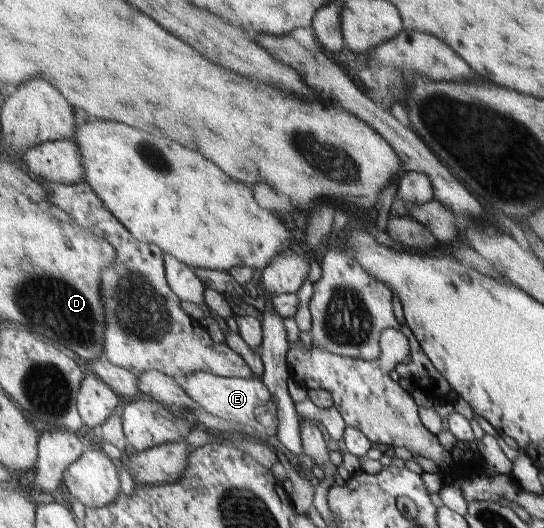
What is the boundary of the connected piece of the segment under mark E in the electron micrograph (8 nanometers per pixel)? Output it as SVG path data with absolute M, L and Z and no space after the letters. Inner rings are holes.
M197 372L181 381L186 392L195 400L199 408L224 420L244 424L252 429L257 437L279 434L279 413L273 394L262 377L221 377L214 373Z

